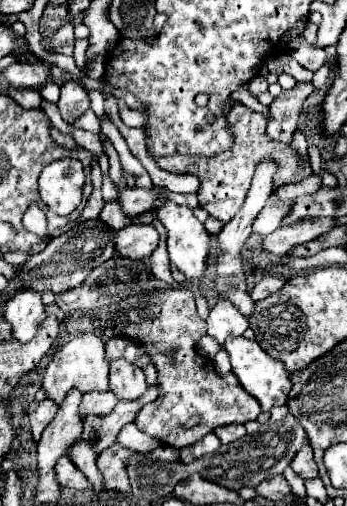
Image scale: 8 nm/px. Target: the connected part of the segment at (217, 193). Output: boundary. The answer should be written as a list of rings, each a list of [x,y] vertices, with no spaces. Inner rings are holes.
[[[234,103],[234,107],[228,113],[228,123],[236,137],[234,147],[228,153],[222,153],[220,157],[214,157],[214,159],[198,159],[192,155],[170,155],[170,157],[156,159],[156,165],[164,171],[196,175],[200,179],[200,187],[198,187],[200,207],[204,211],[208,211],[212,217],[222,219],[224,223],[228,223],[236,215],[236,211],[242,207],[242,203],[246,199],[246,191],[248,191],[252,175],[254,175],[254,167],[260,163],[260,159],[272,157],[278,161],[278,175],[274,177],[276,187],[284,185],[284,183],[298,183],[304,177],[312,175],[310,165],[300,165],[300,161],[292,153],[290,145],[280,145],[280,143],[266,139],[266,125],[264,125],[262,113],[252,113],[242,103]]]

